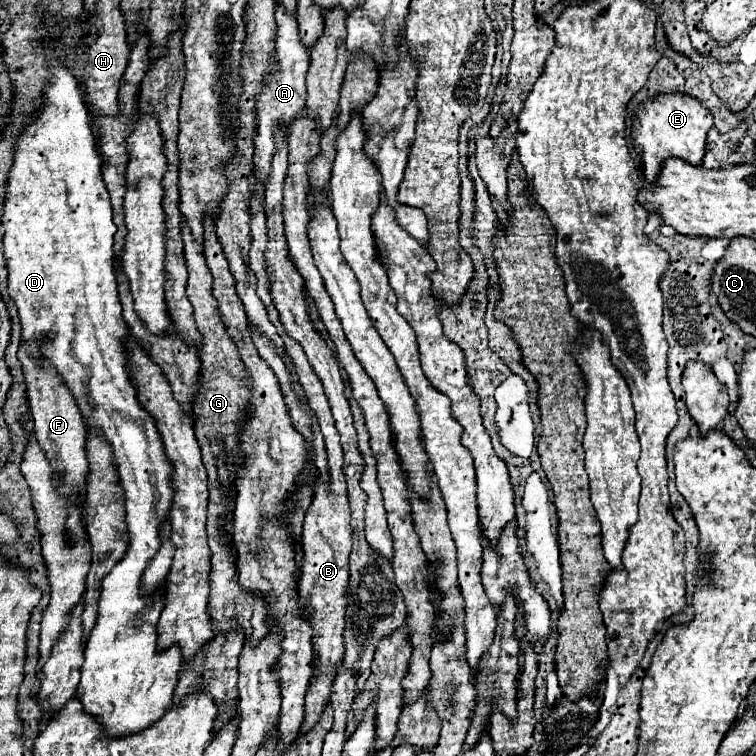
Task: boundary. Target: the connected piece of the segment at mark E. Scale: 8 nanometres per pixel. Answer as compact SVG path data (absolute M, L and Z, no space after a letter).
M671 92L657 94L655 98L643 102L633 116L633 134L635 134L633 140L635 146L641 150L643 174L647 182L655 182L663 160L671 156L701 166L701 158L705 154L705 140L711 126L713 126L711 112L693 96Z

